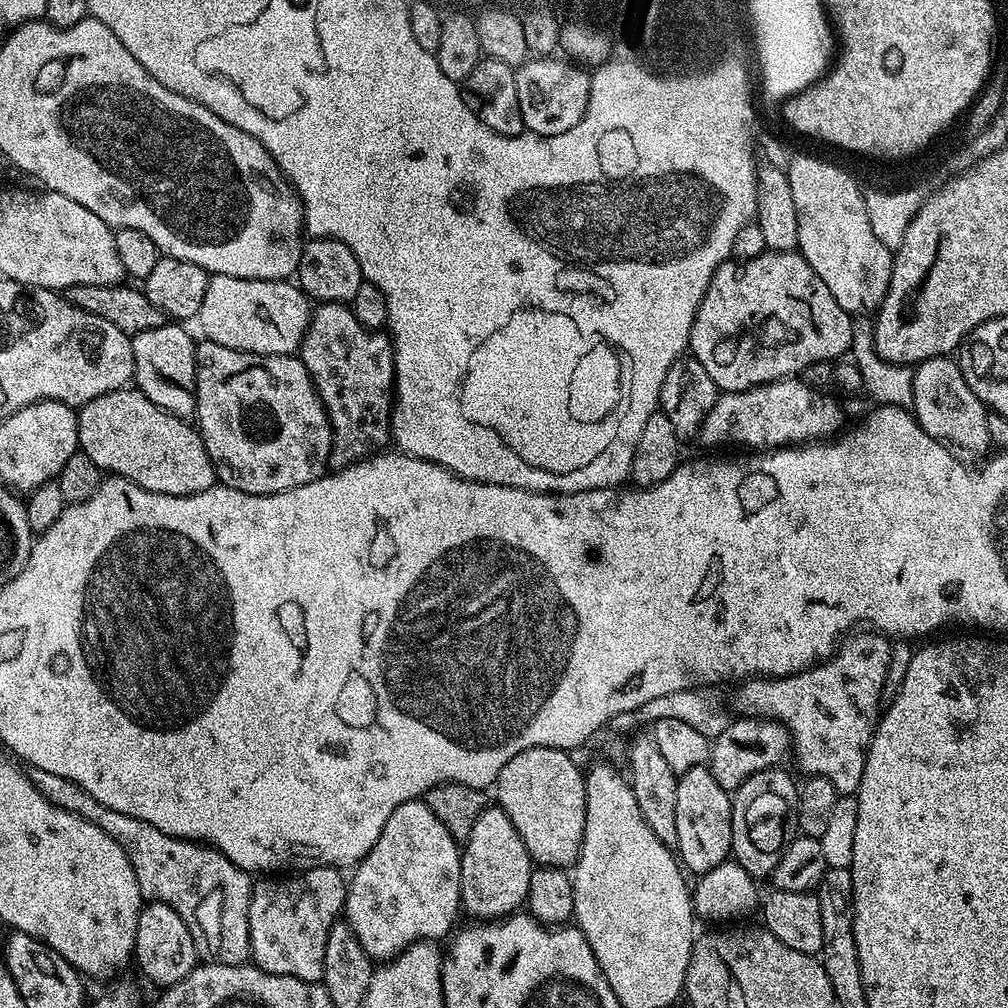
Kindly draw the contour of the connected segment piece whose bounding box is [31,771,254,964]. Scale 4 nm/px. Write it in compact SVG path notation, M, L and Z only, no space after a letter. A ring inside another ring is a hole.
M49 772L31 773L32 783L36 789L54 806L70 810L70 814L78 814L90 822L94 822L110 838L118 842L126 850L130 858L130 866L134 866L134 874L138 878L140 895L145 901L165 904L173 908L186 922L190 930L190 938L194 938L197 957L210 964L242 964L250 956L250 898L252 897L253 877L234 862L230 862L211 846L200 842L180 840L177 836L162 834L158 826L150 826L150 822L142 822L142 818L130 818L130 814L118 814L118 810L110 810L110 806L102 806L94 798L94 794L86 794L82 786L70 782L70 778L62 778Z

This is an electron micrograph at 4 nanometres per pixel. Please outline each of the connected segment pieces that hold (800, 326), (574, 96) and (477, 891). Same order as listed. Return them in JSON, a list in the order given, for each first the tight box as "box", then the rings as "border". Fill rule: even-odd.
[{"box":[688,250,853,392],"border":[[[766,250],[752,260],[725,262],[716,267],[696,311],[688,348],[691,356],[702,362],[706,374],[714,378],[720,392],[745,392],[759,384],[795,377],[811,363],[838,361],[843,352],[845,355],[851,349],[853,327],[853,317],[834,302],[834,294],[830,294],[826,282],[814,274],[799,251]]]},{"box":[516,58,592,136],"border":[[[528,58],[516,68],[518,106],[522,106],[525,129],[533,136],[566,134],[566,130],[582,122],[588,109],[590,86],[592,85],[591,75],[583,67],[567,59],[556,59]]]},{"box":[460,806,534,922],"border":[[[499,806],[485,807],[484,812],[478,814],[478,822],[474,822],[470,838],[463,841],[460,853],[460,902],[463,911],[480,922],[491,922],[519,913],[528,899],[533,867],[534,861],[526,850],[526,842],[522,842],[518,830],[514,830],[514,822],[506,818]]]}]

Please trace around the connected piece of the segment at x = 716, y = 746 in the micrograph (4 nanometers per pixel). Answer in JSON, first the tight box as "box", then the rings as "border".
{"box":[707,718,790,794],"border":[[[736,718],[722,734],[711,741],[712,752],[707,767],[714,774],[714,782],[729,794],[736,791],[754,774],[779,765],[780,759],[790,752],[790,737],[786,726],[777,720],[763,718]]]}

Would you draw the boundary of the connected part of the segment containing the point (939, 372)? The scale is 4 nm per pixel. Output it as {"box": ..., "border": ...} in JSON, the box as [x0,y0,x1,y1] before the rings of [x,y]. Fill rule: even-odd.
{"box":[910,356,992,453],"border":[[[935,356],[915,365],[910,411],[922,426],[922,430],[926,430],[926,434],[930,434],[935,440],[942,440],[961,453],[989,451],[987,448],[992,444],[987,430],[989,409],[984,407],[974,390],[966,386],[966,378],[955,359]]]}

